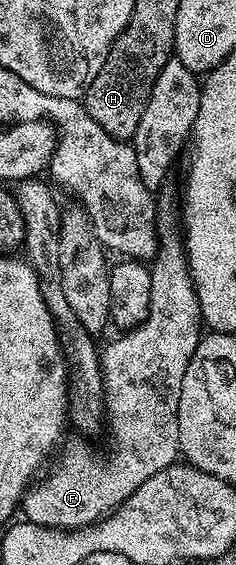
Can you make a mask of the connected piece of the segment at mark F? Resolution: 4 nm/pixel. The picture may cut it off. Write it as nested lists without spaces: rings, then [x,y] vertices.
[[[160,194],[157,199],[157,210],[159,212],[159,254],[155,256],[150,264],[151,272],[151,288],[149,289],[149,313],[147,320],[138,323],[132,331],[122,332],[107,348],[101,351],[101,366],[103,375],[103,398],[106,399],[106,430],[111,431],[111,451],[112,455],[108,457],[107,464],[104,465],[99,459],[91,459],[90,442],[79,441],[81,443],[71,443],[67,448],[64,446],[58,452],[59,460],[50,467],[46,472],[47,479],[40,478],[28,490],[27,494],[22,496],[21,511],[24,511],[26,522],[36,523],[42,527],[53,527],[56,531],[77,531],[85,527],[90,527],[92,523],[98,523],[104,515],[108,514],[112,509],[124,503],[133,493],[137,493],[137,489],[141,489],[141,485],[145,485],[145,481],[149,481],[149,477],[153,477],[153,473],[161,473],[161,469],[171,467],[180,458],[179,449],[179,432],[181,430],[181,408],[183,406],[183,382],[185,381],[185,371],[189,369],[189,361],[193,357],[193,353],[197,349],[201,338],[201,332],[204,330],[205,324],[203,314],[199,312],[199,298],[195,292],[195,282],[191,280],[191,271],[187,268],[187,252],[183,249],[184,236],[181,234],[181,215],[177,210],[177,203],[170,199],[169,196]]]

